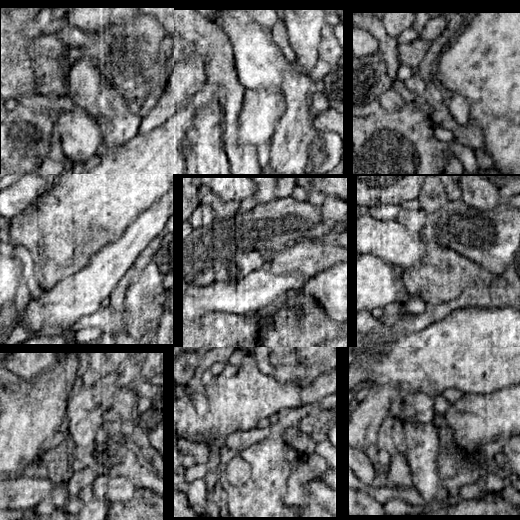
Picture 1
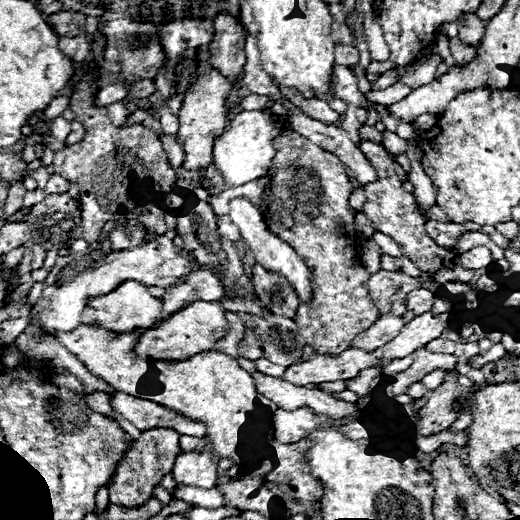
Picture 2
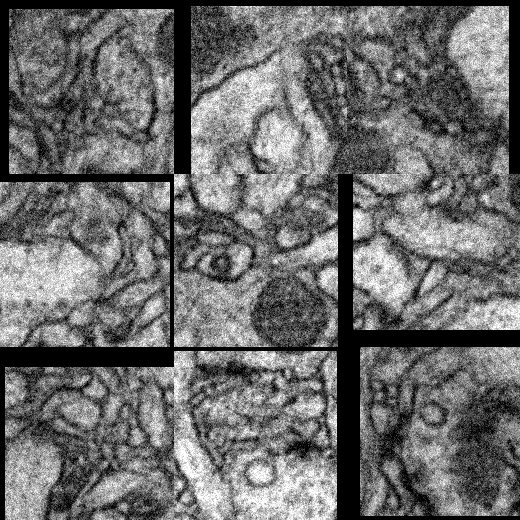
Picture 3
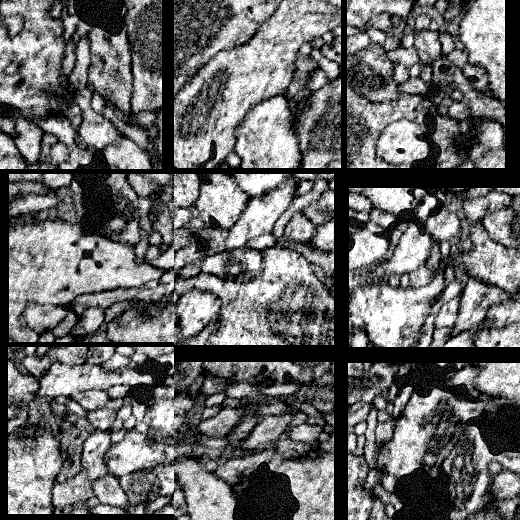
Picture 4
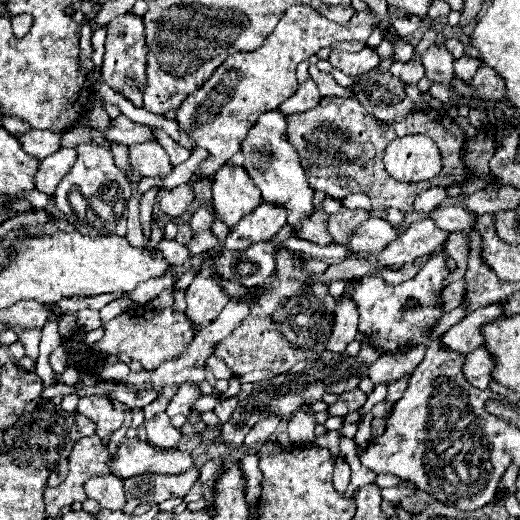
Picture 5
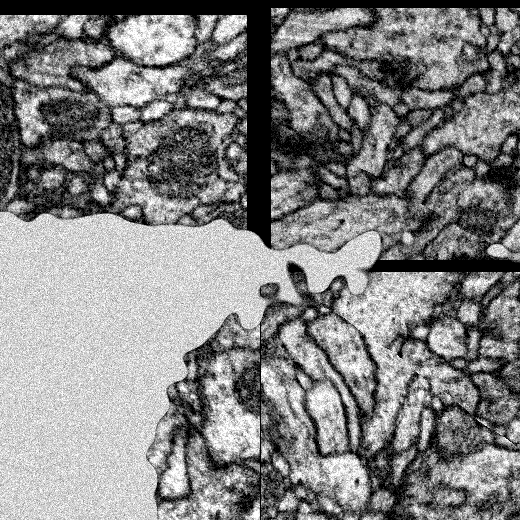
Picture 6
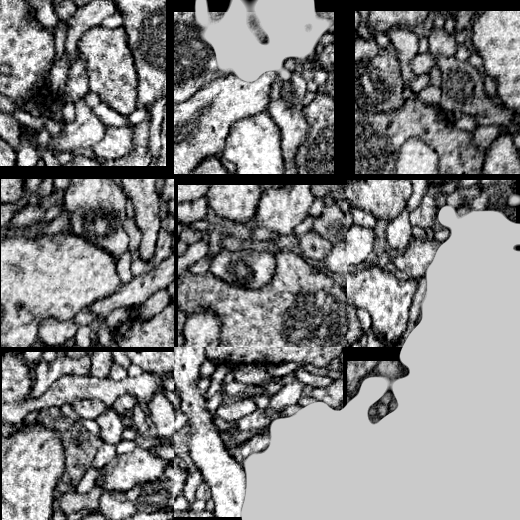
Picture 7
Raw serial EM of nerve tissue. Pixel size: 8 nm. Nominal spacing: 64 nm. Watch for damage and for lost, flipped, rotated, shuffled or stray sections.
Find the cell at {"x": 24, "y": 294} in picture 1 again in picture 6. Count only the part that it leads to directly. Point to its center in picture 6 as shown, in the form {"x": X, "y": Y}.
{"x": 187, "y": 392}

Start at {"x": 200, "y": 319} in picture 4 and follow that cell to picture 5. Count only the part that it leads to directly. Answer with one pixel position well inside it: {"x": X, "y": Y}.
{"x": 204, "y": 301}

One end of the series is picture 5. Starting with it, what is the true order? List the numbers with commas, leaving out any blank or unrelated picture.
5, 4, 7, 3, 2, 6, 1

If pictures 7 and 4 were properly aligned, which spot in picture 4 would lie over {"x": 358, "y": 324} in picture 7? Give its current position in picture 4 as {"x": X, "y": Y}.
{"x": 360, "y": 336}

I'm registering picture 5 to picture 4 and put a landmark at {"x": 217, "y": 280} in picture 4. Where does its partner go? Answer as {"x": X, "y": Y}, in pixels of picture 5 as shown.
{"x": 221, "y": 279}

